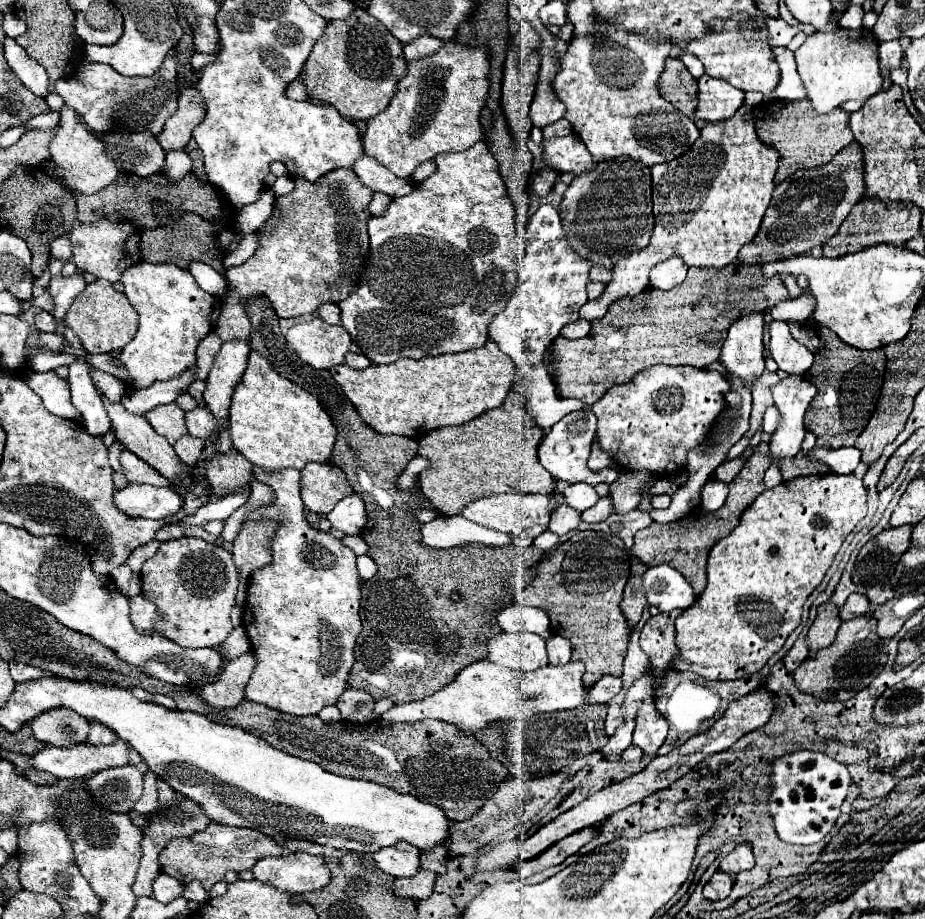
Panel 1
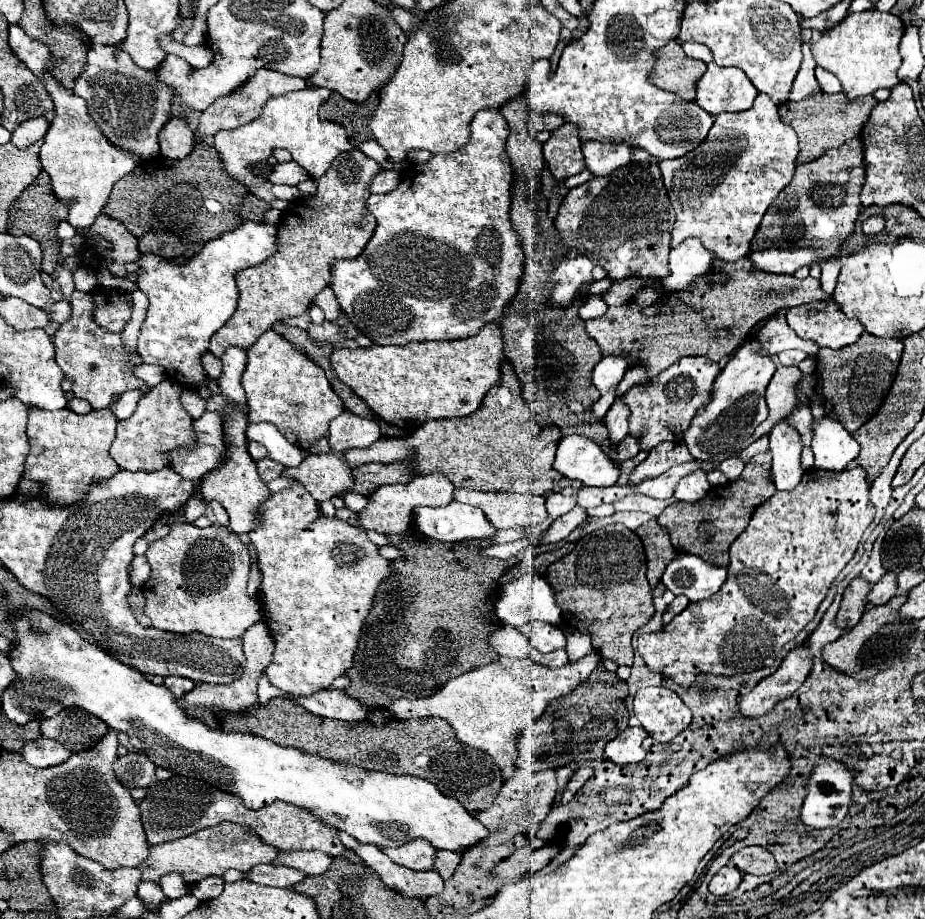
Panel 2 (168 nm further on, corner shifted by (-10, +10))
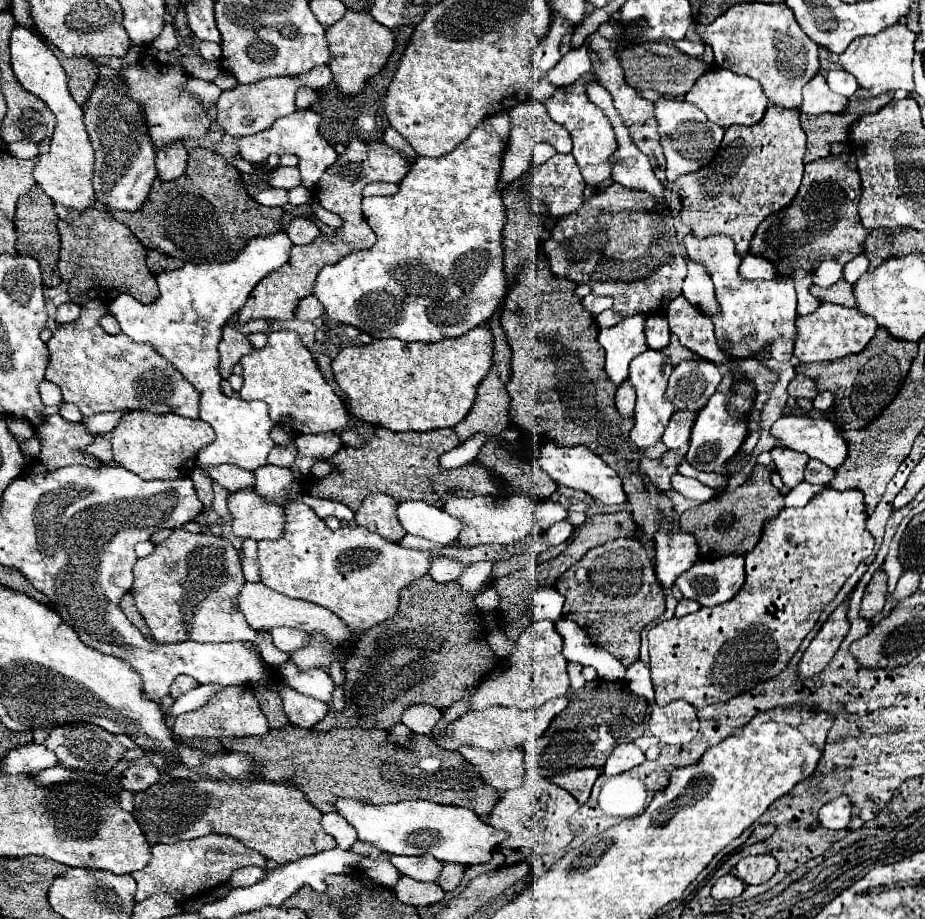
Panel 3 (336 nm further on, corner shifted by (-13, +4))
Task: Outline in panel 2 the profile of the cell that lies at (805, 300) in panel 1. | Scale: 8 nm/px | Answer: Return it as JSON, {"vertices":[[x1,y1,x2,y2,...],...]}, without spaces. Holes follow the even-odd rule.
{"vertices":[[826,263,826,265,822,265,822,277,820,277,820,281,822,281,822,289,826,293,834,291,838,275,840,275,840,265,838,263]]}

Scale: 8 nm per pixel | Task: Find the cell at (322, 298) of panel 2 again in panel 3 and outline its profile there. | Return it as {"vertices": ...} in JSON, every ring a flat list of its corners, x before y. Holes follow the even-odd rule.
{"vertices":[[309,295,299,301,297,305,297,317,303,321,313,321,315,317,323,317,325,307,321,307,321,301,315,295]]}

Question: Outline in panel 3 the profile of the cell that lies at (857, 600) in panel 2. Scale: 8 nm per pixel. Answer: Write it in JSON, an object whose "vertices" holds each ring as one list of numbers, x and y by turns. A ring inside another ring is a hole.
{"vertices":[[879,569,875,571,873,579,869,581,869,587,865,589,863,601,861,601,861,617,863,619,875,619,885,605,887,599,887,575]]}

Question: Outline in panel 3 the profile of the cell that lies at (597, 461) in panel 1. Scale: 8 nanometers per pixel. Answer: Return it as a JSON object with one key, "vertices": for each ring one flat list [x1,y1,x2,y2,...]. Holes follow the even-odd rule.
{"vertices":[[623,383,617,393,615,393,615,405,621,417,633,417,633,407,635,407,635,389,631,383]]}

